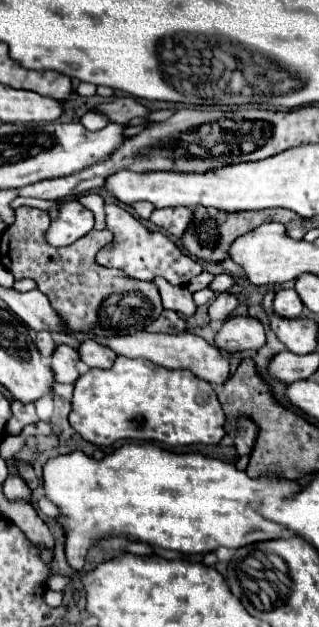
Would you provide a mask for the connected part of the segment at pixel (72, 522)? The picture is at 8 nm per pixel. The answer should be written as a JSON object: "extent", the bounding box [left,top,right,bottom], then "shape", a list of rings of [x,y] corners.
{"extent":[43,443,303,571],"shape":[[[127,443],[101,461],[87,457],[81,451],[49,459],[43,467],[43,481],[45,495],[61,509],[61,517],[57,517],[57,521],[63,525],[67,535],[67,563],[75,571],[83,571],[85,553],[89,545],[93,541],[103,539],[103,535],[113,533],[133,535],[149,545],[157,545],[187,555],[209,553],[217,551],[219,547],[239,549],[259,541],[281,539],[289,535],[289,529],[265,519],[259,513],[259,505],[267,495],[287,499],[303,489],[299,481],[289,481],[283,475],[277,477],[277,473],[263,473],[253,479],[245,471],[239,471],[235,465],[223,459],[213,459],[199,453],[171,453],[153,443]]]}

